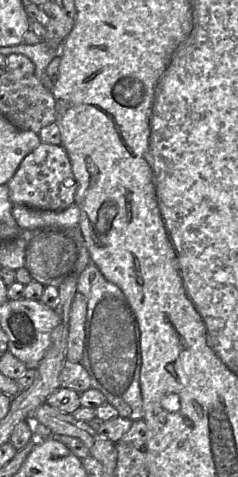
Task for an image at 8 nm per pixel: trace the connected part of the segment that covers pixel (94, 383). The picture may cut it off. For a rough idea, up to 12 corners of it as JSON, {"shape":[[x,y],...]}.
{"shape":[[91,261],[81,364],[119,416],[143,419],[137,322]]}

